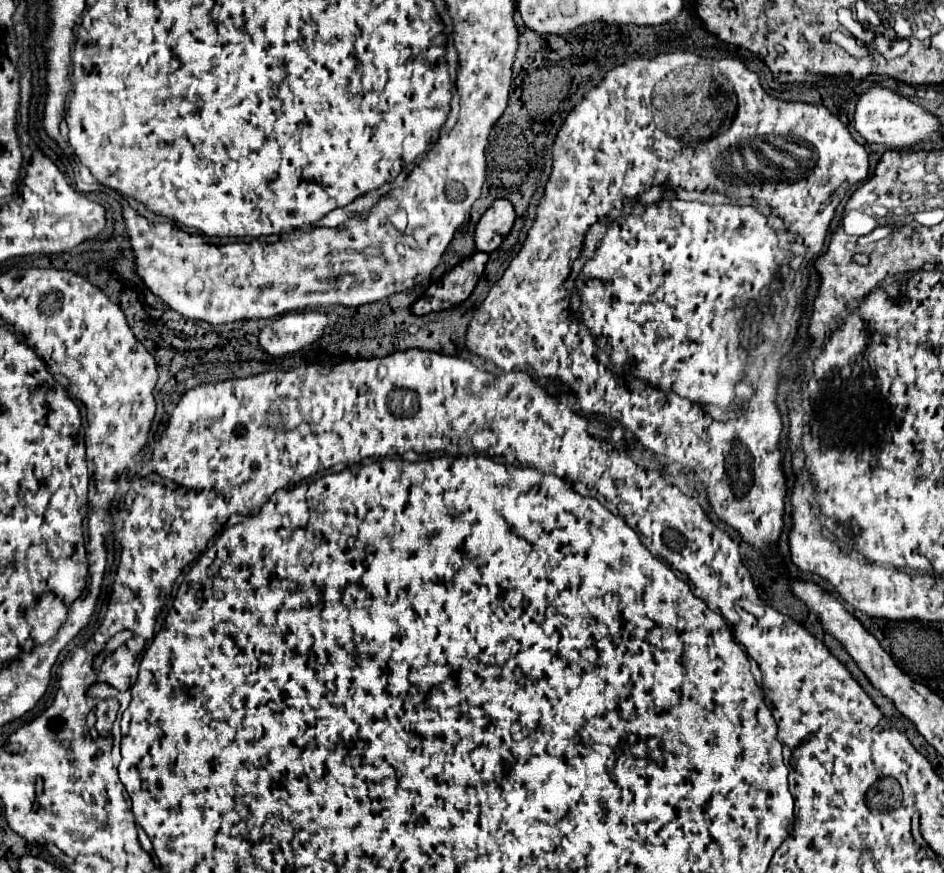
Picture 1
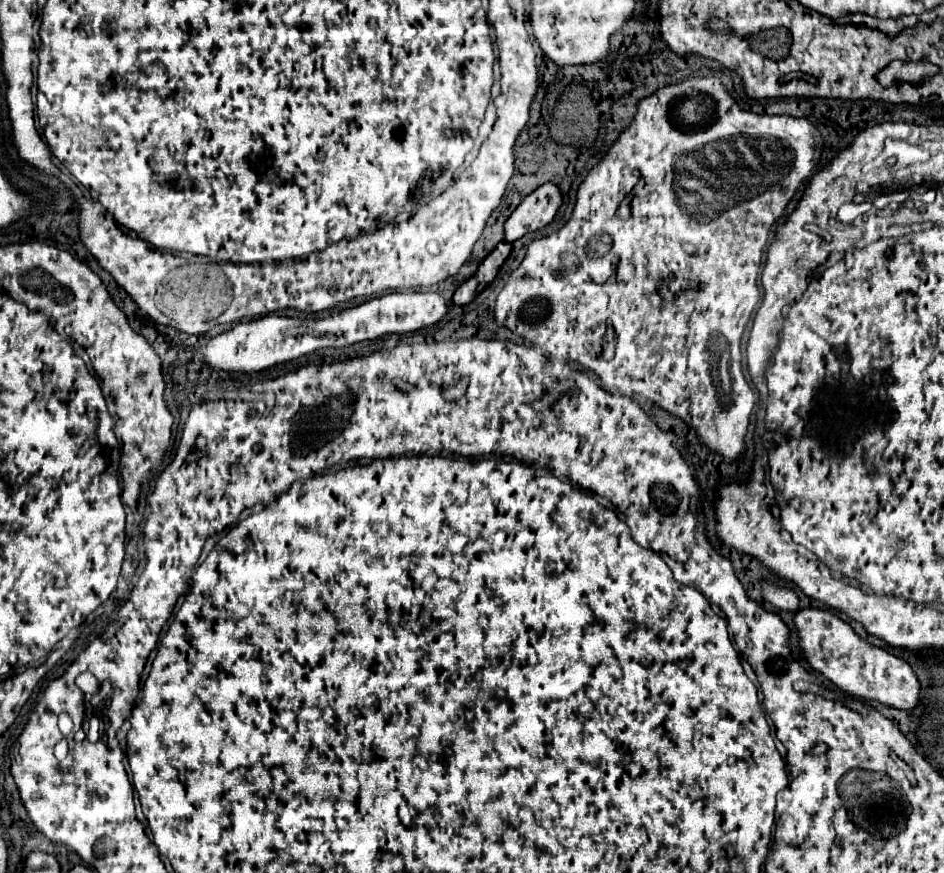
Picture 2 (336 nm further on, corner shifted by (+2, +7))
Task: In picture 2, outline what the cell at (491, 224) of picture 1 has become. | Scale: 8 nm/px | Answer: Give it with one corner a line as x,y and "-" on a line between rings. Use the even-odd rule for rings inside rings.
544,183
536,191
532,191
510,215
506,221
506,241
512,243
526,233
532,233
540,227
546,227
554,221
558,209
562,205
562,193
554,183

